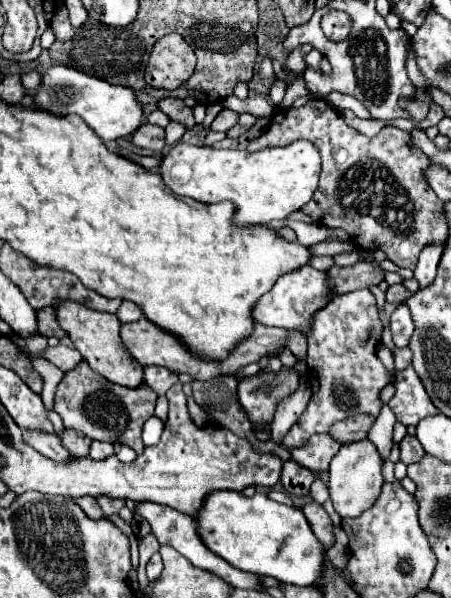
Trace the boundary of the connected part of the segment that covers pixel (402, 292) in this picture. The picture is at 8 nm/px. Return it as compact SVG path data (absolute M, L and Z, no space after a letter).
M390 285L388 291L386 291L386 301L388 303L394 303L394 305L400 305L404 303L412 293L404 287L404 285Z

